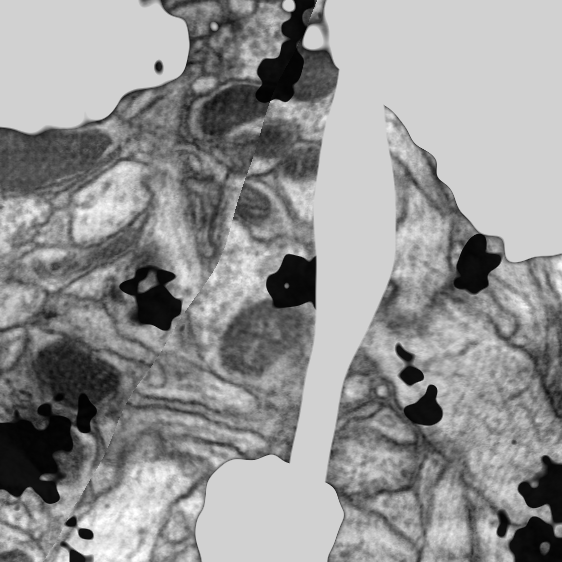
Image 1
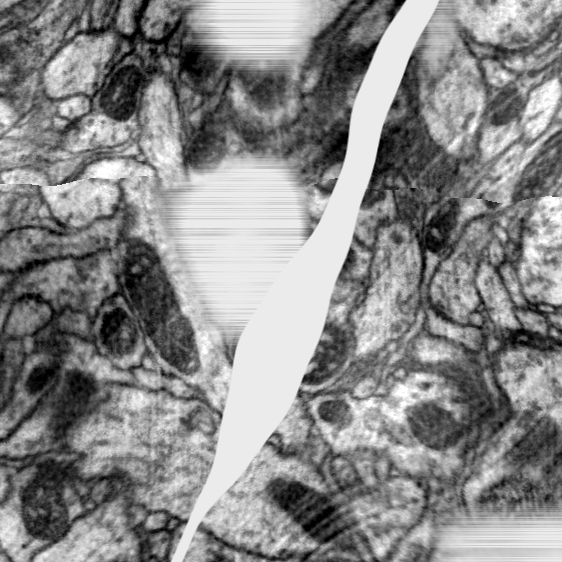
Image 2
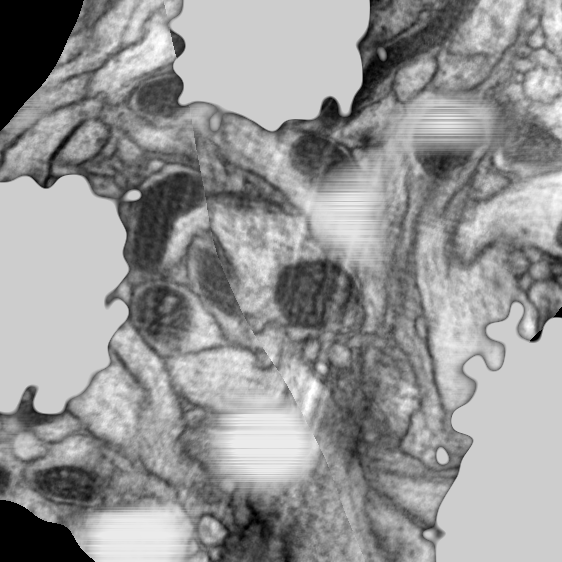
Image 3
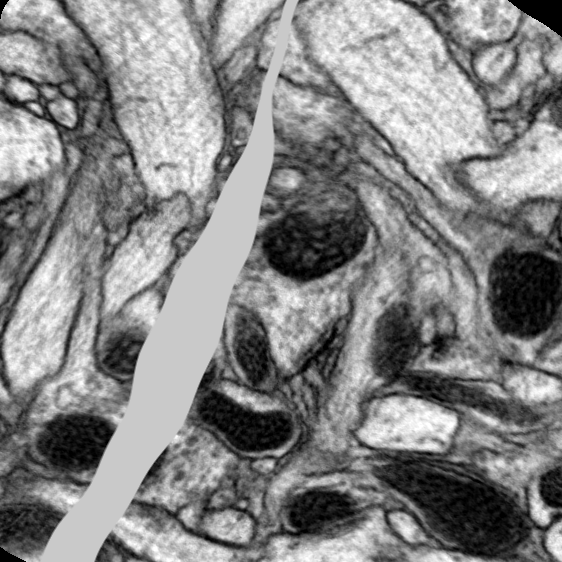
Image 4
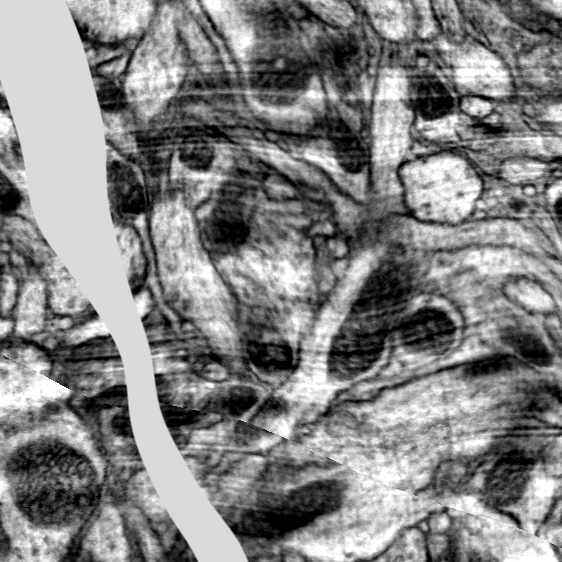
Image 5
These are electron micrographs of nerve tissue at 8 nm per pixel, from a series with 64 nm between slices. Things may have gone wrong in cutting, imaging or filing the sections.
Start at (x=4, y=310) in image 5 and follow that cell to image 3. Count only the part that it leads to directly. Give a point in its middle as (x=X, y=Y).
(x=157, y=488)

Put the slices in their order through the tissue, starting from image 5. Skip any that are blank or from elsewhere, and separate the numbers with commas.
5, 2, 3, 4, 1

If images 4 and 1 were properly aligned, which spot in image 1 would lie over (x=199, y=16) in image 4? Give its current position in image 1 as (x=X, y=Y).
(x=481, y=499)

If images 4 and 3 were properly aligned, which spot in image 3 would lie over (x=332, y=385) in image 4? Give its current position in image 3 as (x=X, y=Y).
(x=249, y=161)

